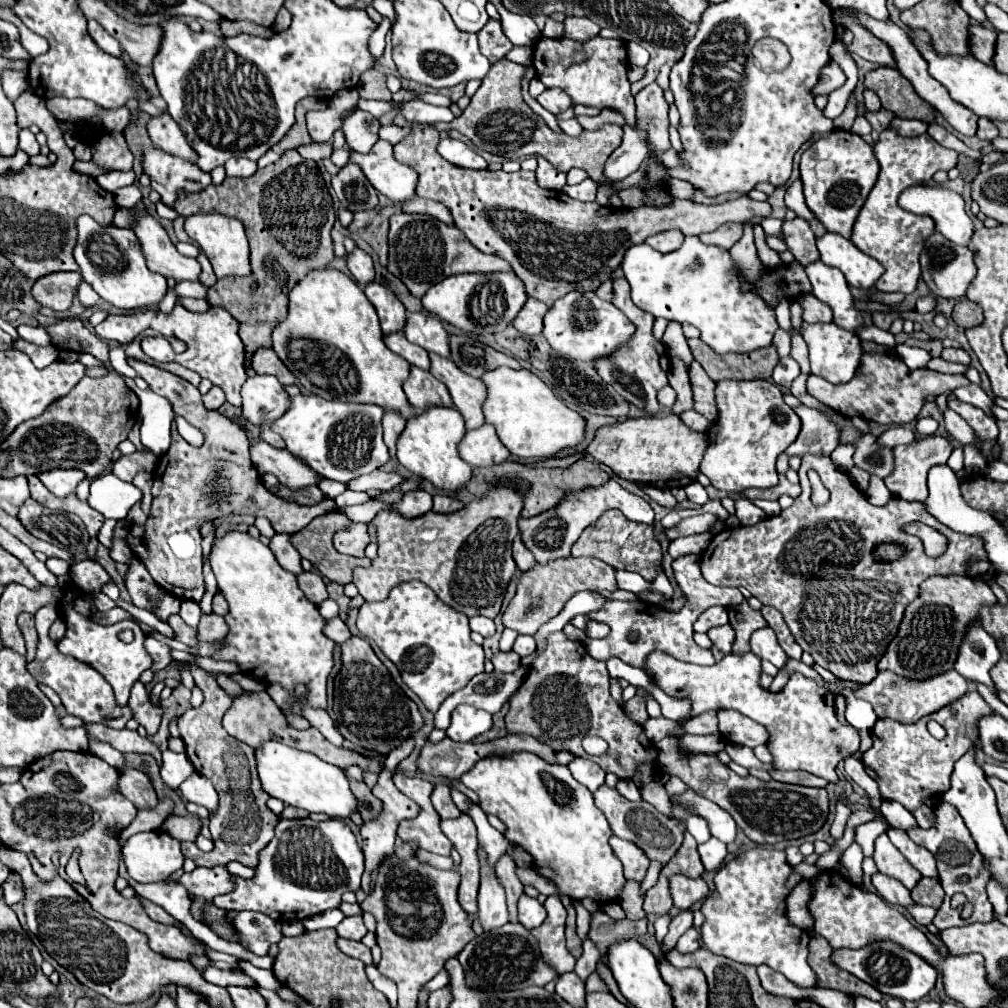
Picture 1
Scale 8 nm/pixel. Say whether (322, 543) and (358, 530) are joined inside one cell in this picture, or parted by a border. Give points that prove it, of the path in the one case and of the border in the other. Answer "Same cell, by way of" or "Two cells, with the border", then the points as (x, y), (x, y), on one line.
Two cells, with the border (353, 522), (348, 530), (338, 531), (334, 535), (333, 546), (338, 553), (343, 553), (344, 555), (357, 558), (365, 556)

